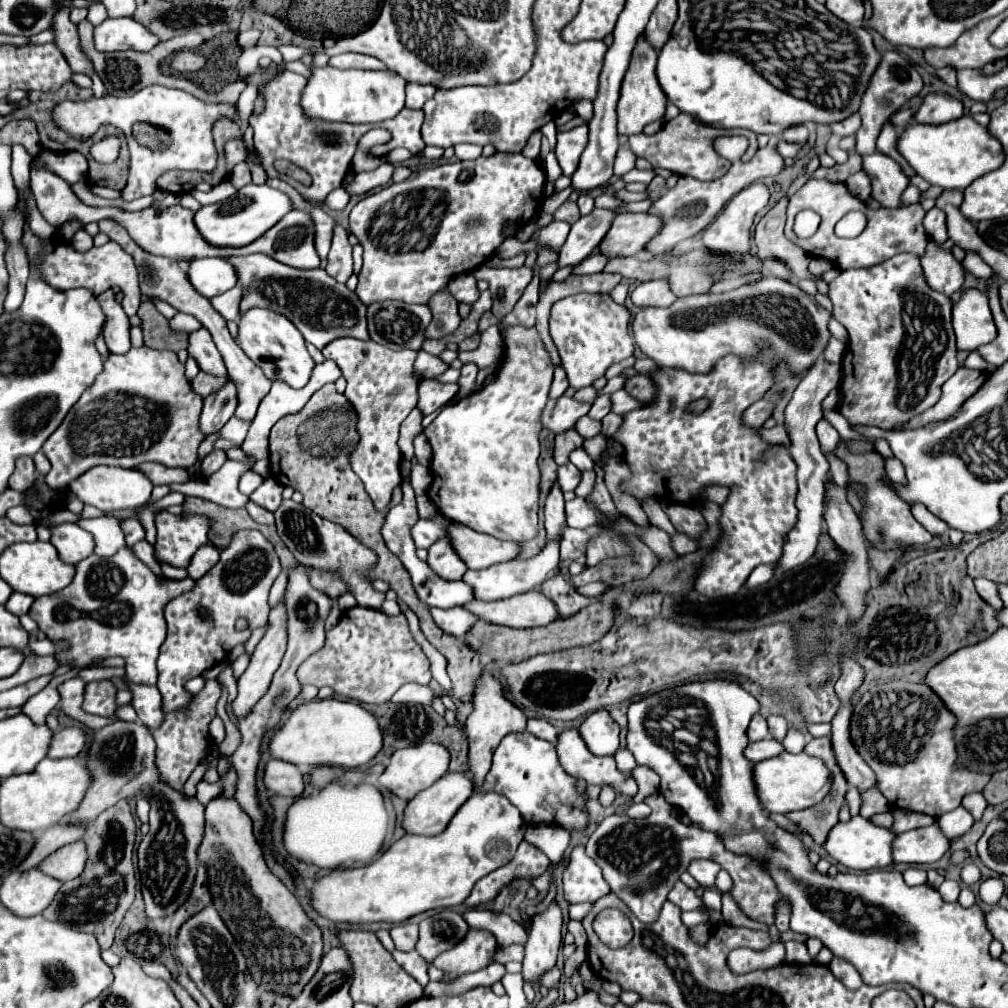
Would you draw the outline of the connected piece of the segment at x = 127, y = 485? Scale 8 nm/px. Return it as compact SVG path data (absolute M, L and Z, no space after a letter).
M93 467L91 471L83 473L77 481L73 481L71 491L77 493L77 497L85 503L85 505L93 505L99 507L103 511L117 511L119 505L123 505L123 509L135 509L137 505L145 505L151 497L151 481L135 471L135 469L123 469L123 467Z

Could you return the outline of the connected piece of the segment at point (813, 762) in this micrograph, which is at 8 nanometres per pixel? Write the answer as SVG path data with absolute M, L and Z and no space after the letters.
M787 751L779 753L777 757L755 763L753 779L755 779L755 789L761 805L771 813L789 813L789 811L813 807L827 795L831 785L829 769L823 765L821 759L815 759L807 753L791 755Z

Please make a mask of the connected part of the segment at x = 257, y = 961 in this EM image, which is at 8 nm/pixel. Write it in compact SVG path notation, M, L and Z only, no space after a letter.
M219 795L205 807L205 833L203 841L197 849L197 859L205 865L207 871L207 887L213 897L213 905L219 911L223 923L239 943L243 957L247 959L247 969L259 989L267 989L279 995L297 997L303 987L315 975L321 957L323 957L323 933L315 925L315 921L303 911L299 899L283 885L279 877L271 873L267 867L261 847L253 833L251 817L239 807L233 797Z

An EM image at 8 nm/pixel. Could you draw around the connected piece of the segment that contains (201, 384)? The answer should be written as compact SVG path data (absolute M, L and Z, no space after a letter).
M201 371L201 373L191 381L191 385L193 385L193 391L195 391L197 395L207 397L207 395L211 395L213 391L217 391L223 383L227 383L226 380L226 377L215 377Z

